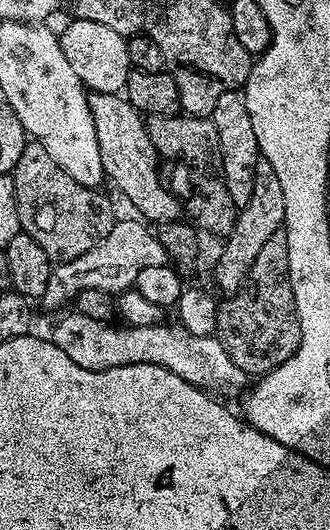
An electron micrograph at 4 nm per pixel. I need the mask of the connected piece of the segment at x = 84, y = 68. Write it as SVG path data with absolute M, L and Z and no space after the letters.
M84 17L74 19L64 27L63 33L58 34L61 43L61 51L65 53L65 59L69 59L69 67L77 75L77 79L83 82L88 90L95 93L117 93L122 94L127 88L127 77L131 74L131 56L127 50L128 38L124 34L113 31L113 27L105 27L105 23L90 21Z

